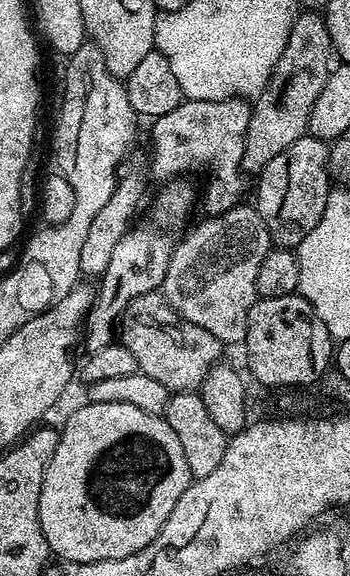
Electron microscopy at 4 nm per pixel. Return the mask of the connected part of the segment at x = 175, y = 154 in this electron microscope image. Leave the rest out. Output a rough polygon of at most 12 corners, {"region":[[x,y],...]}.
{"region":[[183,100],[153,119],[150,174],[206,174],[207,215],[239,205],[251,103]]}

